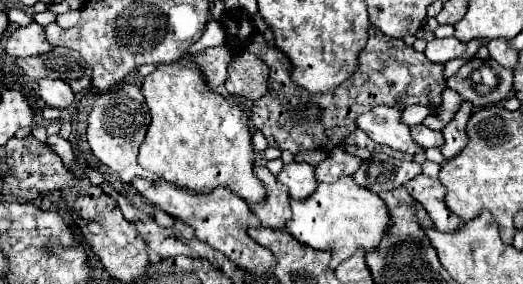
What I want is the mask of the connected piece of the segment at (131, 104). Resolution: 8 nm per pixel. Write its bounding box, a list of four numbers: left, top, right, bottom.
[87,84,159,184]

